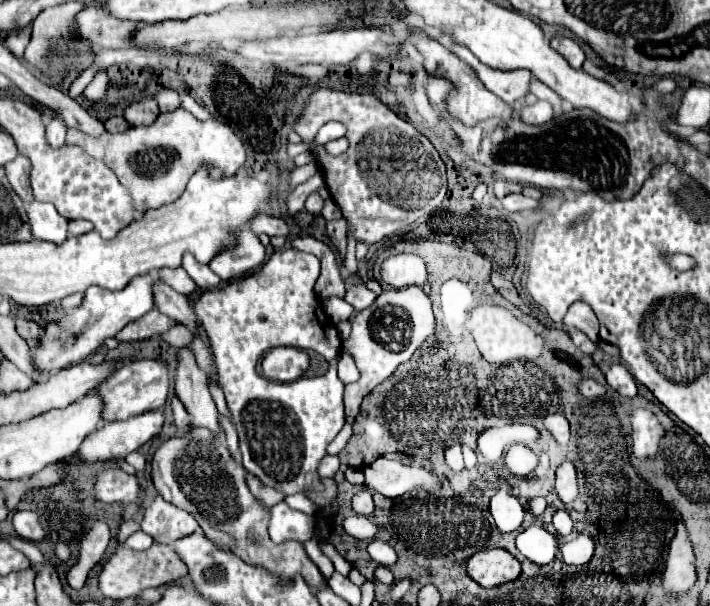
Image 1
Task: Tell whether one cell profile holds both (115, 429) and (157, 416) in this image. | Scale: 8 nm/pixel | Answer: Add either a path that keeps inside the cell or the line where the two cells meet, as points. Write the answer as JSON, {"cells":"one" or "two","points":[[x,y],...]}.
{"cells":"one","points":[[136,426]]}

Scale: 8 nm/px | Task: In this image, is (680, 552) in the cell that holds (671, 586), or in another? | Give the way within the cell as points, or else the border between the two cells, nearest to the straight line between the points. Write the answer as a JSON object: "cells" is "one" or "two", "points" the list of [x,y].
{"cells":"one","points":[[677,569]]}

